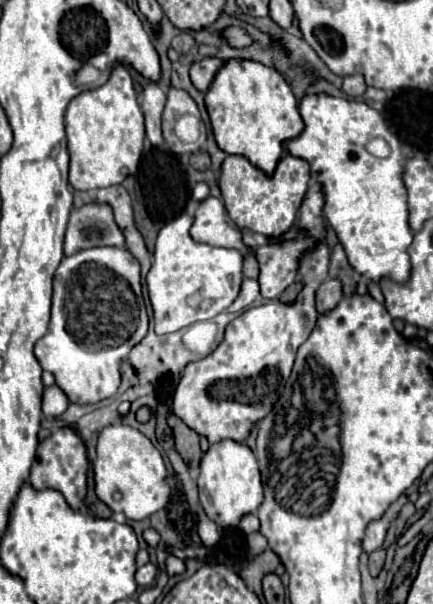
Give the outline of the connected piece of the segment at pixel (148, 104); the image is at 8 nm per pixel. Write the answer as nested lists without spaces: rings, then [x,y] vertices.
[[[147,83],[143,89],[143,99],[141,99],[141,111],[145,115],[145,131],[147,139],[151,145],[161,147],[163,145],[163,135],[161,135],[161,115],[165,107],[165,93],[159,89],[157,83]]]

